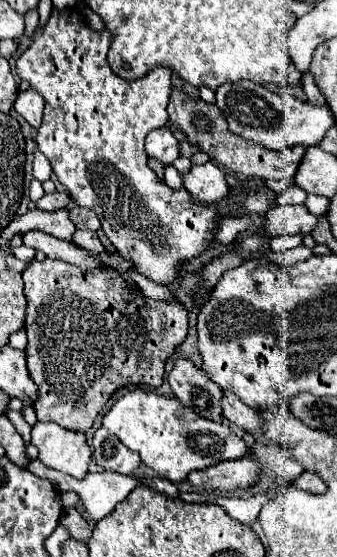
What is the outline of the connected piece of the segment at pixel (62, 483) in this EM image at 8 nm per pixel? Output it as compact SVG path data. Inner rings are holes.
M39 459L33 460L28 465L28 470L39 477L50 479L52 483L56 483L56 487L60 491L74 491L78 493L80 501L84 503L84 509L88 511L88 517L92 521L100 521L102 517L106 517L108 513L112 513L116 509L118 503L122 503L136 487L140 487L140 477L134 477L134 475L120 475L120 473L114 473L114 471L100 471L100 473L88 473L84 479L76 479L76 477L70 477L70 475L64 475L60 471L52 471L50 467L45 466Z

